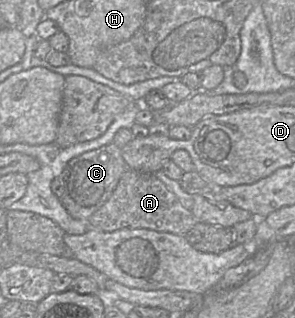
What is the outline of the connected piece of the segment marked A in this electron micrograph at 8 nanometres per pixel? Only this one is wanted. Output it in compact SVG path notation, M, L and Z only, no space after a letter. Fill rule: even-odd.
M127 169L120 177L110 198L89 218L88 222L89 228L107 232L123 228L145 228L185 235L198 221L154 174Z

